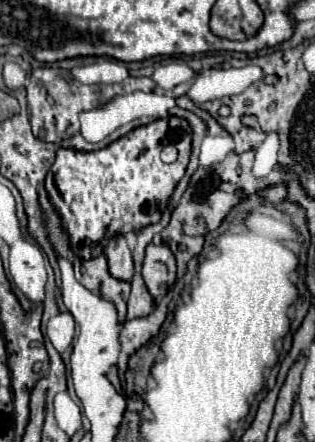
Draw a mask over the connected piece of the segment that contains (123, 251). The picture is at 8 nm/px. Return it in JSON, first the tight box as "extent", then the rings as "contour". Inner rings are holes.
{"extent":[105,235,133,281],"contour":[[[123,235],[109,239],[109,245],[105,247],[105,255],[109,261],[109,273],[113,273],[113,277],[117,277],[119,281],[131,281],[133,259],[131,259],[131,251],[127,249]]]}

